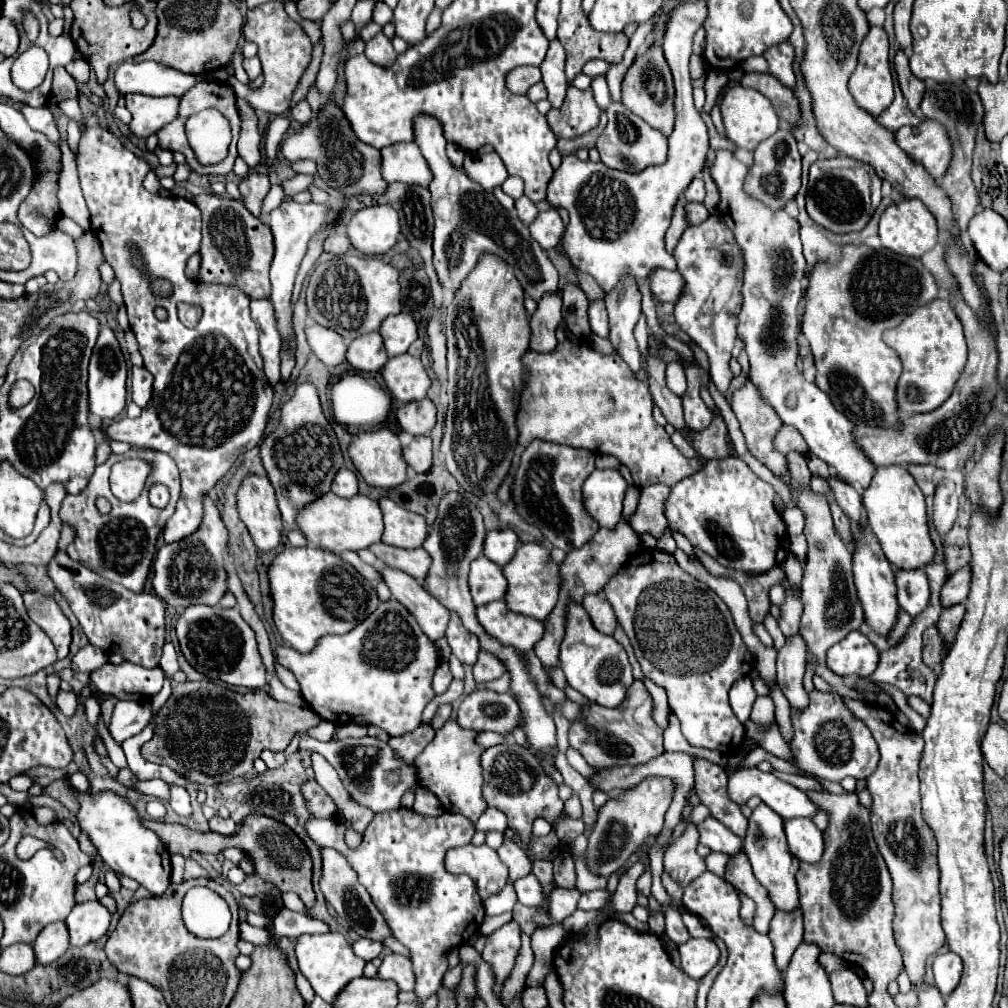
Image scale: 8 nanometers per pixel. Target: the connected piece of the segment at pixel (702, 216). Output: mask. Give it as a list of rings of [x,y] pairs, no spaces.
[[[686,203],[684,209],[686,209],[686,219],[688,219],[690,225],[700,225],[710,215],[702,203]]]

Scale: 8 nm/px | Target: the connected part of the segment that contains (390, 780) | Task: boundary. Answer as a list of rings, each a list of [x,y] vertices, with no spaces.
[[[372,737],[362,739],[342,739],[342,741],[316,741],[316,739],[302,739],[300,749],[312,749],[326,757],[326,761],[338,771],[346,791],[358,805],[364,805],[372,811],[390,811],[400,807],[400,799],[404,791],[416,785],[416,769],[412,765],[404,765],[398,761],[394,751],[388,743],[382,743]]]

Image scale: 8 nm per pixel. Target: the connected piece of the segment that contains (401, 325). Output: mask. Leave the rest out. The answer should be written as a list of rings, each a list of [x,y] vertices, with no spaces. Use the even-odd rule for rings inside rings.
[[[398,313],[386,317],[380,327],[380,335],[384,339],[384,347],[388,357],[396,357],[408,351],[408,347],[418,339],[418,325],[408,313]]]

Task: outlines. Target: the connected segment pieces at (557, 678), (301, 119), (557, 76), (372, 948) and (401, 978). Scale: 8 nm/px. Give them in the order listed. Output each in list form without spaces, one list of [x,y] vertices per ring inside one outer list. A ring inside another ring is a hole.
[[[556,665],[556,667],[544,667],[546,669],[546,673],[550,675],[550,679],[552,679],[552,683],[558,687],[558,689],[564,689],[568,683],[566,683],[566,677],[564,677],[564,673],[562,673],[562,669]]]
[[[300,101],[296,103],[292,109],[290,109],[290,115],[292,115],[292,121],[300,123],[300,125],[306,125],[310,119],[312,119],[312,111],[310,111],[310,105],[308,101]]]
[[[554,39],[548,47],[546,59],[540,65],[542,71],[542,83],[548,89],[548,101],[552,103],[552,107],[560,107],[564,97],[566,97],[566,89],[568,89],[568,79],[564,75],[564,63],[566,63],[566,53],[564,47],[560,45],[558,39]]]
[[[358,939],[356,943],[352,943],[352,949],[358,957],[362,957],[364,961],[372,961],[374,957],[380,955],[382,951],[382,943],[380,941],[372,941],[372,939]]]
[[[390,953],[384,957],[382,967],[378,969],[378,977],[396,981],[402,991],[414,991],[414,985],[416,985],[416,975],[410,959],[396,953]]]

